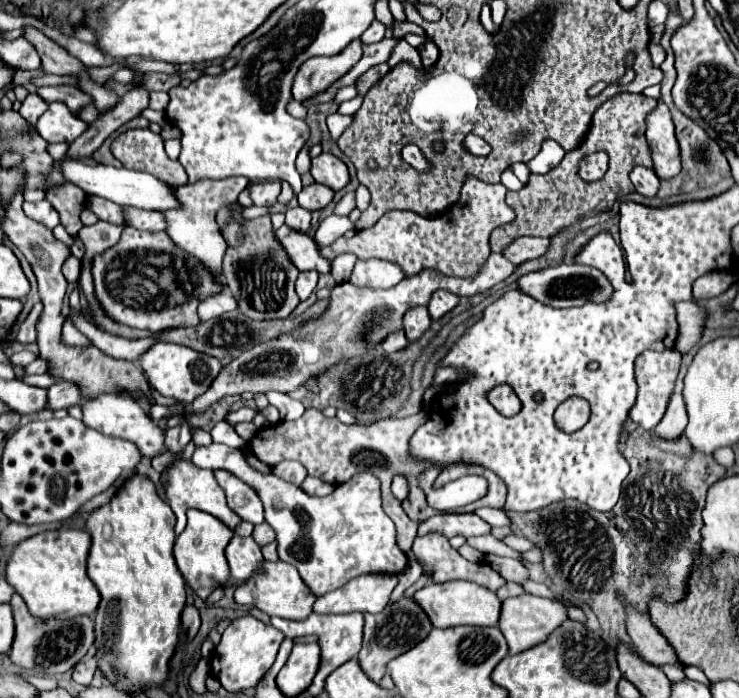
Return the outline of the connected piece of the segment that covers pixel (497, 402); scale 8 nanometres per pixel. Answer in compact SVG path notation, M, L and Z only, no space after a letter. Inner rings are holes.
M498 385L496 389L492 389L492 393L488 393L488 401L492 401L492 405L506 417L520 411L520 399L516 397L516 393L512 393L508 385Z

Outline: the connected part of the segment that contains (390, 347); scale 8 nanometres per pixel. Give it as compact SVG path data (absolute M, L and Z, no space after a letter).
M398 329L396 333L392 331L388 337L384 337L384 341L380 343L380 347L384 349L384 351L398 351L398 349L404 349L408 345L408 339L406 339L406 335L404 335L404 331L402 329Z

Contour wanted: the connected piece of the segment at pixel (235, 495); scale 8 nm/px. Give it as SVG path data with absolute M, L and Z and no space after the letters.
M216 469L214 477L218 485L226 491L228 505L232 505L232 509L236 509L236 513L240 513L244 521L250 521L254 525L264 523L262 501L250 485L240 481L234 473L226 473L224 469Z

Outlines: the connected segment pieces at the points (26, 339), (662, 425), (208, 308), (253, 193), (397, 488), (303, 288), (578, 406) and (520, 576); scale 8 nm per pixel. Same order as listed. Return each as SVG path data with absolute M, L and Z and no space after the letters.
M38 303L38 305L32 307L30 315L26 317L26 321L18 323L18 327L16 327L16 331L18 331L16 339L18 339L20 343L36 343L36 337L38 337L36 325L38 325L40 315L42 315L42 303Z
M674 393L674 395L670 397L666 415L664 415L664 419L656 425L654 433L656 433L656 437L660 437L660 439L664 439L664 441L678 441L678 439L682 437L686 425L688 425L688 415L686 415L686 409L684 409L682 395L680 395L680 393Z
M217 294L202 301L198 306L201 322L220 317L224 313L236 310L238 303L231 294Z
M260 181L260 183L254 183L250 189L250 197L254 205L274 205L278 195L280 195L278 181Z
M394 475L394 479L392 479L392 493L394 493L394 497L396 499L400 499L400 501L404 501L406 497L408 497L408 485L406 485L406 479L404 479L404 475Z
M304 271L304 273L300 273L298 281L296 281L296 293L298 293L298 297L302 301L308 299L310 293L314 293L316 283L318 283L318 273L316 271Z
M572 397L560 403L554 413L556 426L565 433L578 431L588 423L588 419L590 419L590 405L580 397Z
M486 555L484 561L488 565L492 565L492 569L496 569L506 581L514 581L514 583L522 583L528 581L528 569L516 561L516 559L508 559L508 557L498 557L498 555Z

